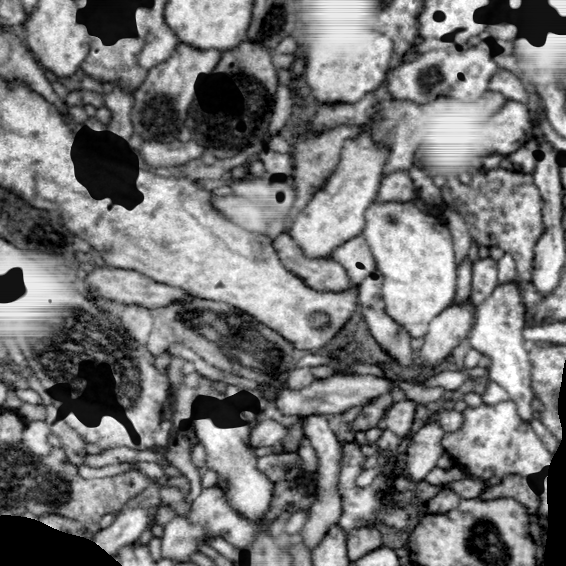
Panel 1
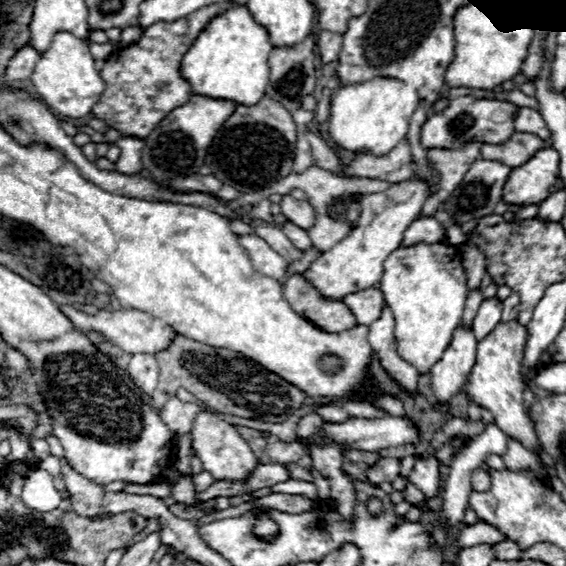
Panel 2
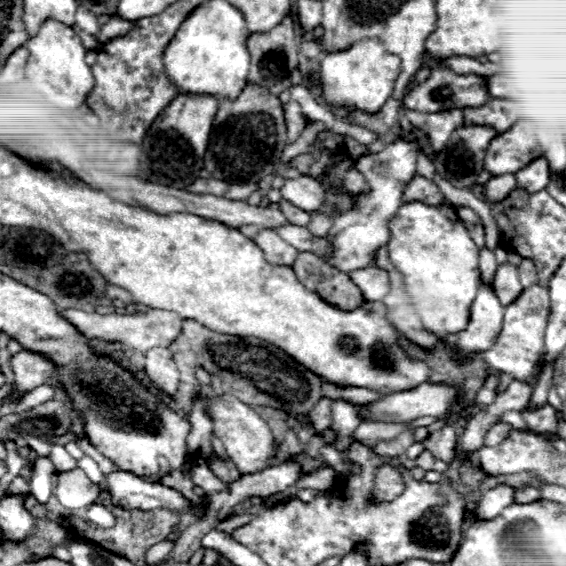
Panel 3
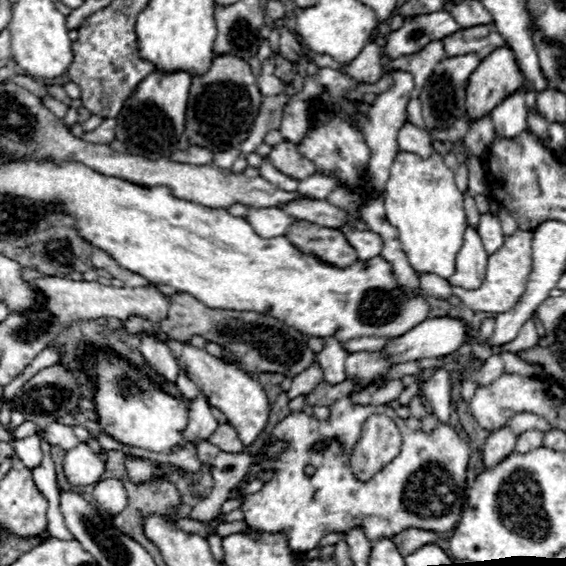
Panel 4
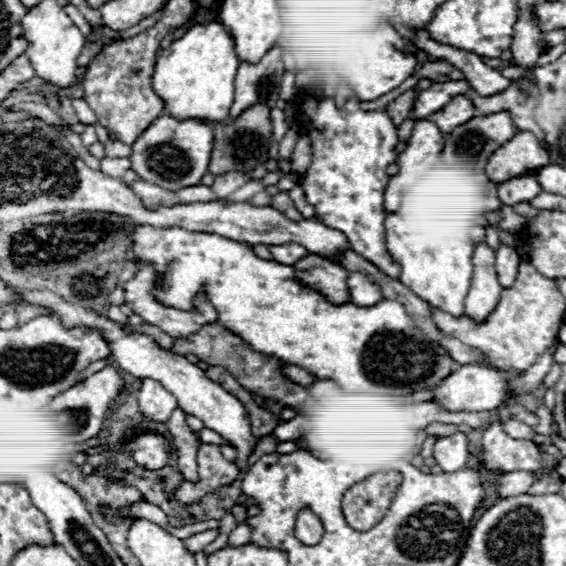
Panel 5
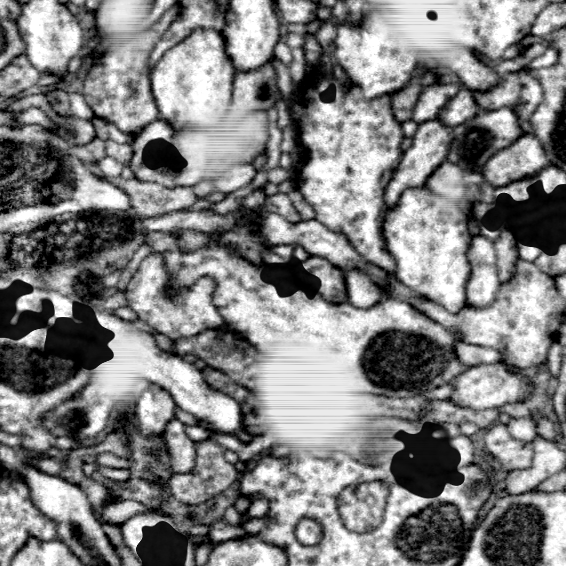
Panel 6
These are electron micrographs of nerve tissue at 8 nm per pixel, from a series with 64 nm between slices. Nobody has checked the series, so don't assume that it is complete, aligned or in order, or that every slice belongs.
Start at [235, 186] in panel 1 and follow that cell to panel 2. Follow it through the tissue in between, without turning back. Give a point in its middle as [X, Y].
[274, 236]

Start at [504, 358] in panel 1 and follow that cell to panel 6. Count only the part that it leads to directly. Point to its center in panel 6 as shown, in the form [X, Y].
[525, 320]

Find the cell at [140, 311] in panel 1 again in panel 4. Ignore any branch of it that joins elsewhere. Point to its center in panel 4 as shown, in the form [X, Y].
[159, 357]

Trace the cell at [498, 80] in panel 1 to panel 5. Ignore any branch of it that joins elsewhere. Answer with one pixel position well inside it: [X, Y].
[486, 81]

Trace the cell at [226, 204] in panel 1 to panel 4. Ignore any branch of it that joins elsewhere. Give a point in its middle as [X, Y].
[269, 223]

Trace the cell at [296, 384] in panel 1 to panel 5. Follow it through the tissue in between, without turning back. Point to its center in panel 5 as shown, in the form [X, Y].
[302, 425]

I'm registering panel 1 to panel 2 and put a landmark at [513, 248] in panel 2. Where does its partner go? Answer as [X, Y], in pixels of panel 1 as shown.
[490, 204]

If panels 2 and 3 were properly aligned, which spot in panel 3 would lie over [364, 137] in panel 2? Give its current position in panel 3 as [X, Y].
[351, 102]

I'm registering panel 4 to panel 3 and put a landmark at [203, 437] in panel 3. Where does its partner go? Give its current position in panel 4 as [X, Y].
[208, 414]

